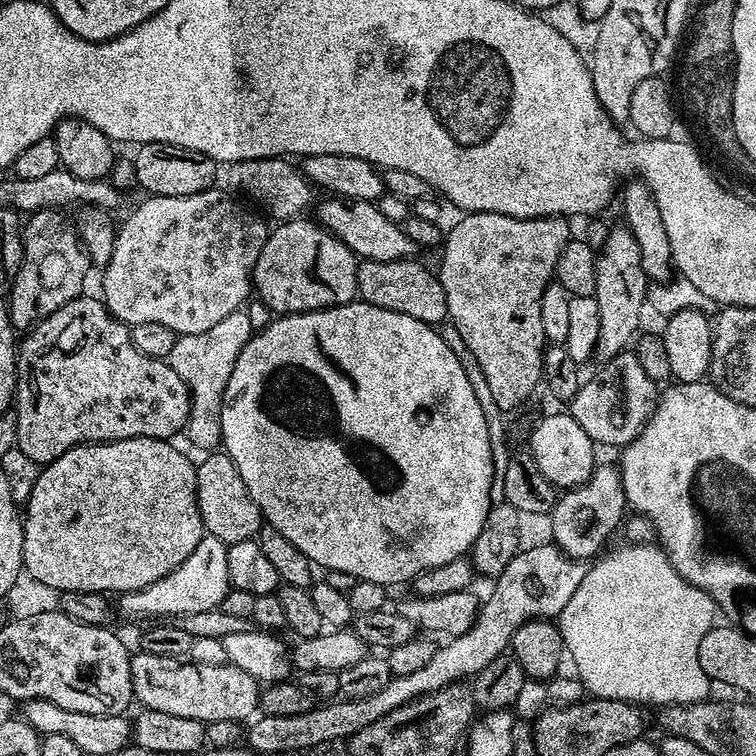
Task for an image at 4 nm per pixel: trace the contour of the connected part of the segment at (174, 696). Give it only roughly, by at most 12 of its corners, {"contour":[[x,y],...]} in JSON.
{"contour":[[137,651],[137,705],[248,722],[261,681],[233,664]]}

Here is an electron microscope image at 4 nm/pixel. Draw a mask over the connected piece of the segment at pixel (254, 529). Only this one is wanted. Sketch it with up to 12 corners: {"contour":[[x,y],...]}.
{"contour":[[213,451],[196,464],[205,533],[257,539],[262,517],[238,466]]}

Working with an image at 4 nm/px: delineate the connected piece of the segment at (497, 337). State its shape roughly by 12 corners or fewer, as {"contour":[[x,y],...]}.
{"contour":[[565,217],[445,233],[449,323],[504,414],[543,381]]}

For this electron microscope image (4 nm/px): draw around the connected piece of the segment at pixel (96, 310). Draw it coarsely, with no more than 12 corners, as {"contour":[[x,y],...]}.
{"contour":[[103,299],[18,344],[16,446],[171,441],[190,394]]}

